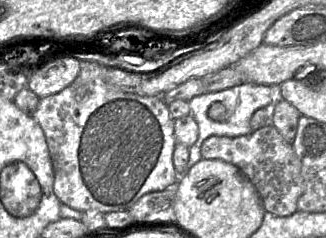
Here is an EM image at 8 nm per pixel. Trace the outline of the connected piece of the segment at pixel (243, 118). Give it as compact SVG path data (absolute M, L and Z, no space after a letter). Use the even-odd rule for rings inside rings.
M245 82L241 85L224 89L217 92L204 93L189 101L191 114L198 124L198 139L189 147L189 162L187 168L190 169L202 159L201 146L203 142L212 136L238 137L248 135L252 132L250 119L254 112L260 108L268 106L272 102L271 86ZM214 103L221 103L226 108L226 119L224 121L213 121L208 117L208 110Z

